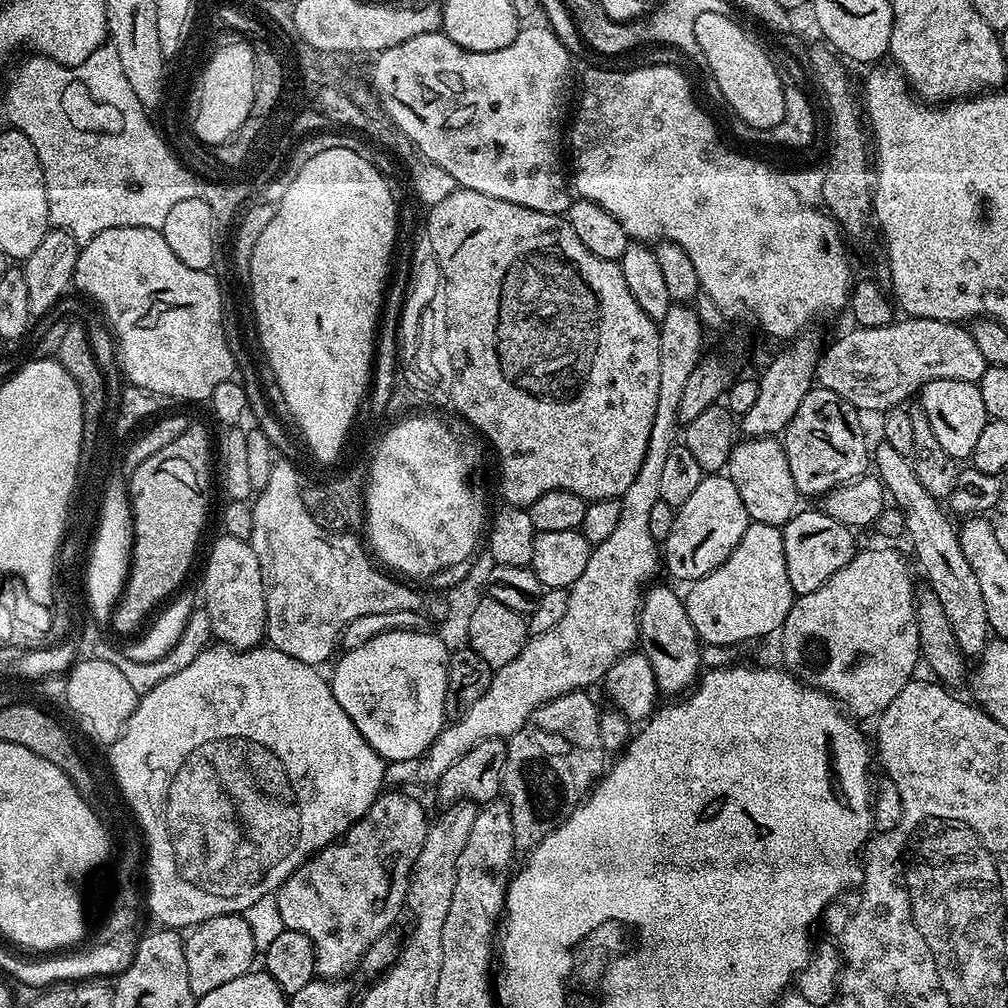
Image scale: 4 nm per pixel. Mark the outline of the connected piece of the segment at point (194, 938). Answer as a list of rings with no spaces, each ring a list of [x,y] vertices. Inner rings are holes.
[[[240,914],[215,916],[196,925],[184,936],[184,953],[190,990],[198,998],[210,994],[210,990],[218,990],[218,986],[226,986],[226,982],[234,982],[234,978],[242,978],[253,971],[252,963],[258,960],[254,934],[250,934],[250,926],[246,926]]]

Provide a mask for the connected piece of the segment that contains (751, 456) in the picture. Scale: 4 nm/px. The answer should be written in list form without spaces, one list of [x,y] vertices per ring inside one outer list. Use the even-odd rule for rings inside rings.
[[[754,436],[741,439],[732,448],[726,475],[734,482],[746,506],[746,514],[753,524],[769,524],[775,528],[788,523],[798,511],[796,503],[802,500],[790,474],[790,462],[786,462],[786,450],[775,436]]]

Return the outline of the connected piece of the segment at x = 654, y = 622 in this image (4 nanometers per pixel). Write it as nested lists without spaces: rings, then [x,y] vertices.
[[[653,583],[641,599],[638,613],[639,643],[642,645],[644,656],[650,658],[650,666],[654,666],[657,689],[663,695],[664,692],[668,695],[665,697],[676,698],[687,693],[701,675],[700,648],[702,649],[702,644],[686,614],[686,606],[681,593],[678,594],[674,589],[660,583]]]

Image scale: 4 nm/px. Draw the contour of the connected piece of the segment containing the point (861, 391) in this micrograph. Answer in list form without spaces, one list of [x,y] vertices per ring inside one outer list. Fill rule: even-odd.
[[[900,318],[886,326],[877,328],[853,327],[841,340],[825,347],[820,354],[816,367],[815,383],[826,390],[834,390],[846,402],[850,402],[861,413],[877,412],[883,414],[889,408],[903,405],[909,398],[915,397],[926,382],[942,378],[954,378],[958,382],[975,384],[989,368],[986,358],[978,351],[971,331],[963,323],[934,318]]]

